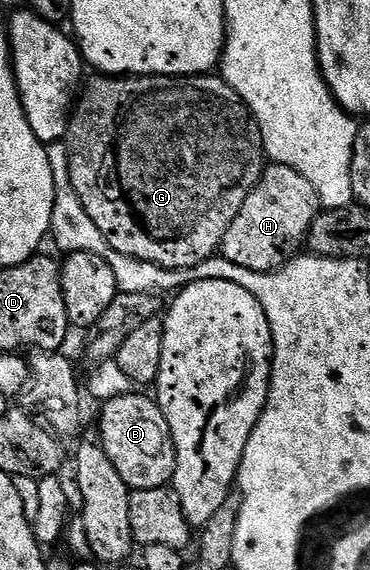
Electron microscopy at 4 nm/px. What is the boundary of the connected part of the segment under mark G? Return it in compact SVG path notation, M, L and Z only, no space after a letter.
M95 74L95 77L93 77L91 81L89 80L90 79L82 85L81 91L78 93L77 99L74 101L71 118L67 121L65 143L67 146L67 165L69 166L71 185L77 194L77 198L81 202L81 206L85 206L85 214L89 214L89 218L93 218L93 226L97 226L97 230L101 230L105 242L109 242L109 246L113 250L117 250L117 254L125 254L129 258L140 260L141 262L153 262L162 268L192 268L201 262L205 262L210 258L210 256L216 255L216 253L218 253L223 247L225 230L229 230L233 218L237 218L241 206L245 204L245 198L249 198L253 186L261 178L261 174L265 167L263 139L259 133L257 122L253 117L251 117L251 111L244 106L243 100L240 96L236 94L236 92L234 92L222 78L215 74L204 74L201 76L108 76L106 74Z

